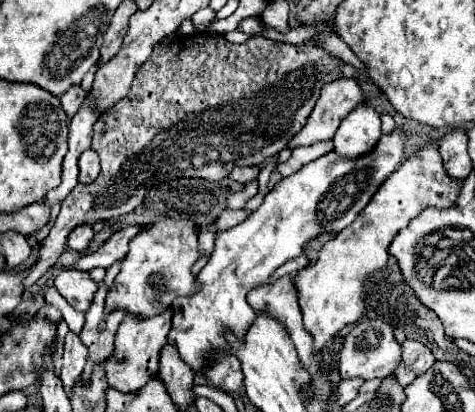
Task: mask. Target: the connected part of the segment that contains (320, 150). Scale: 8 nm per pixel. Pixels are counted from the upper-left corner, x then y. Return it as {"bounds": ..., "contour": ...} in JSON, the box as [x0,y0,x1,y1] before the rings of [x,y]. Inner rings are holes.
{"bounds":[277,141,333,177],"contour":[[[319,141],[319,143],[313,143],[313,145],[307,145],[307,147],[299,147],[291,153],[289,161],[287,163],[279,163],[277,165],[277,171],[283,175],[283,177],[289,177],[293,175],[295,171],[299,171],[303,165],[307,165],[309,161],[315,161],[319,159],[323,153],[329,153],[333,149],[333,143],[331,141]]]}

